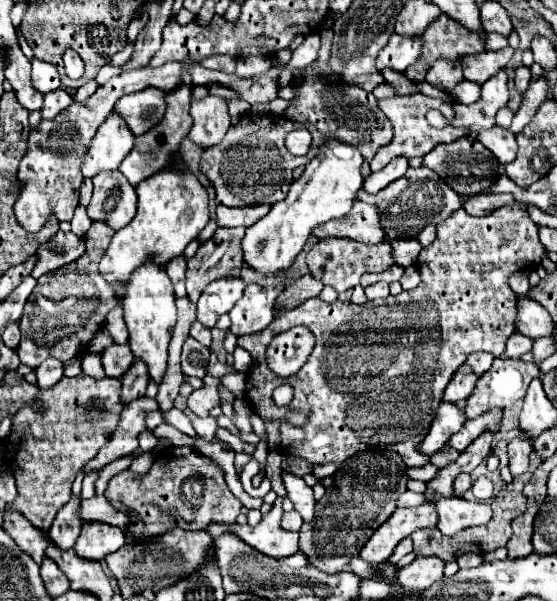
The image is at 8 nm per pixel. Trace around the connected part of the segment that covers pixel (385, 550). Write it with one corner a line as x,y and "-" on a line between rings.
432,503
396,509
394,515
390,515
390,519
382,527
378,527
378,531
362,547
360,557
372,565
386,561
404,537
412,535
420,527
436,527
436,519
438,517

